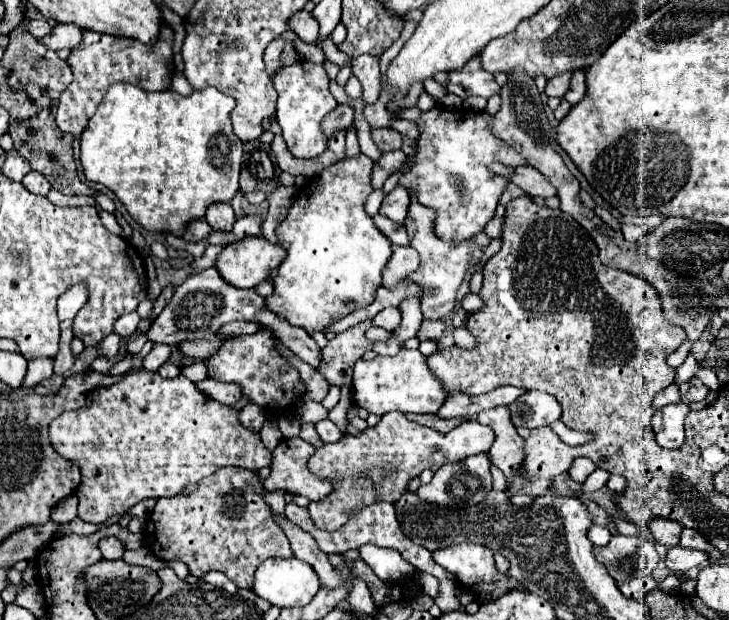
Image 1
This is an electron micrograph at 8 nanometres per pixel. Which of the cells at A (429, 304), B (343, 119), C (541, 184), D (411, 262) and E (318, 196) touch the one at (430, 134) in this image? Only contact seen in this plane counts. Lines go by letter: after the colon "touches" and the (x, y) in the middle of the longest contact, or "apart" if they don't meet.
A: touches (435, 219)
B: apart
C: touches (505, 167)
D: apart
E: apart

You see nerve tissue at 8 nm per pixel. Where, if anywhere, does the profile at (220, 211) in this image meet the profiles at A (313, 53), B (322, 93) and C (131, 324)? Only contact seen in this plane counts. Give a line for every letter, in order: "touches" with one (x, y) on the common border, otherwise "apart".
A: apart
B: apart
C: apart

